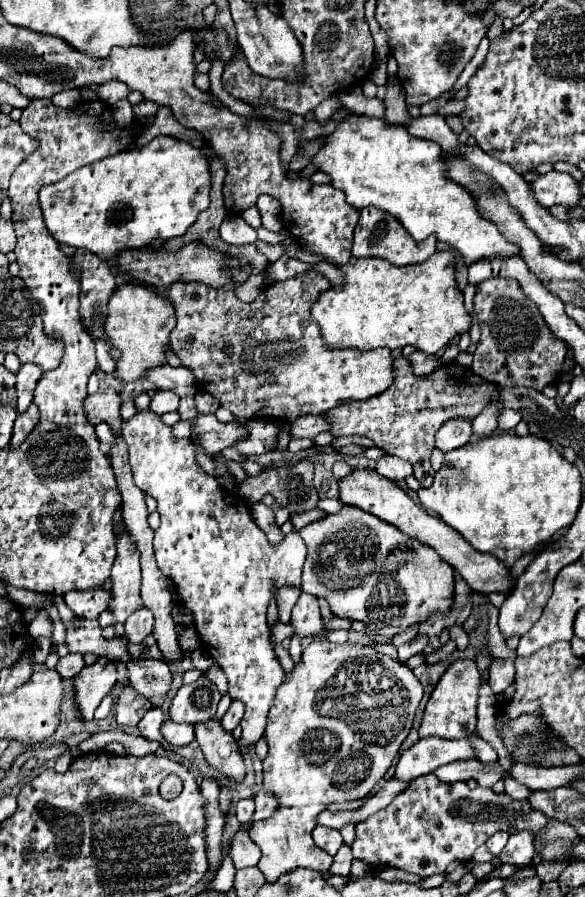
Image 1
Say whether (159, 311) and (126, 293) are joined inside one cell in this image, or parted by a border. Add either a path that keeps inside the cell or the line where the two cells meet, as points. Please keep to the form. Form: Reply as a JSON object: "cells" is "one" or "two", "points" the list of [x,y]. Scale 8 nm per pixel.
{"cells":"one","points":[[151,315]]}

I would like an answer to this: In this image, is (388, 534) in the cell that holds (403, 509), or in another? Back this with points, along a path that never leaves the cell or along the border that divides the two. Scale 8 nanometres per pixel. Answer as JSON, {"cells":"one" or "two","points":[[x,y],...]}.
{"cells":"two","points":[[369,513],[380,517],[391,525],[396,525],[397,529],[400,529],[403,533],[418,539]]}

